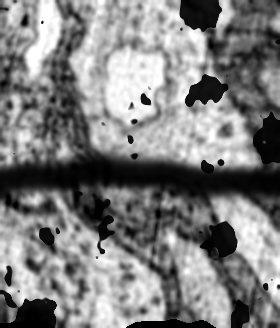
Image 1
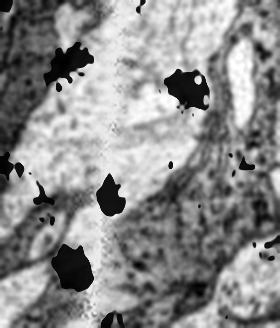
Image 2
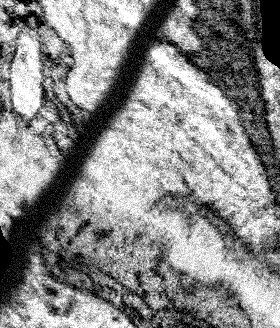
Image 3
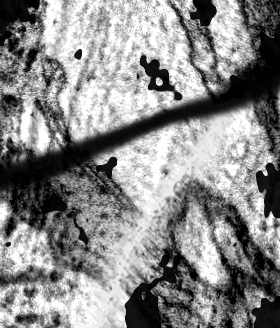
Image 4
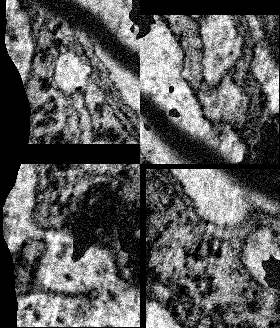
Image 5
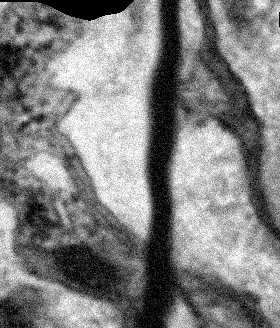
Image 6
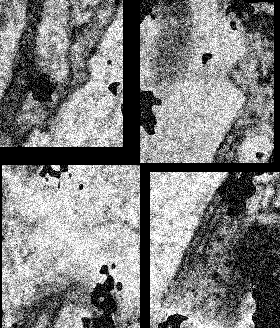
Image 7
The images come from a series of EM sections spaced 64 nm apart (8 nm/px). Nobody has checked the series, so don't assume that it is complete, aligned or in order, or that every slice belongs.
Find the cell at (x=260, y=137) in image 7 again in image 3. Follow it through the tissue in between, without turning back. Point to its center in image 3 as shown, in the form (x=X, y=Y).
(x=26, y=79)

